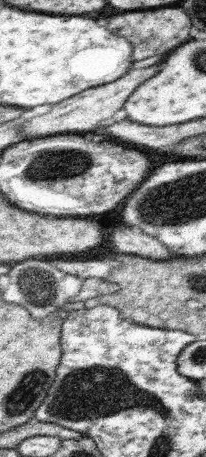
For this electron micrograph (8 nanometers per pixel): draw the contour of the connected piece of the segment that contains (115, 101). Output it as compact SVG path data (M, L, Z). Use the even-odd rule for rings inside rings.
M159 62L147 68L132 69L120 80L82 92L74 96L74 100L66 100L65 103L56 105L56 108L50 112L42 112L42 114L36 112L33 120L25 125L23 134L30 137L30 132L92 132L92 130L97 130L103 120L110 120L116 112L125 108L130 96L137 91L137 88L140 88L146 80L160 74L164 68L166 68L166 63Z

